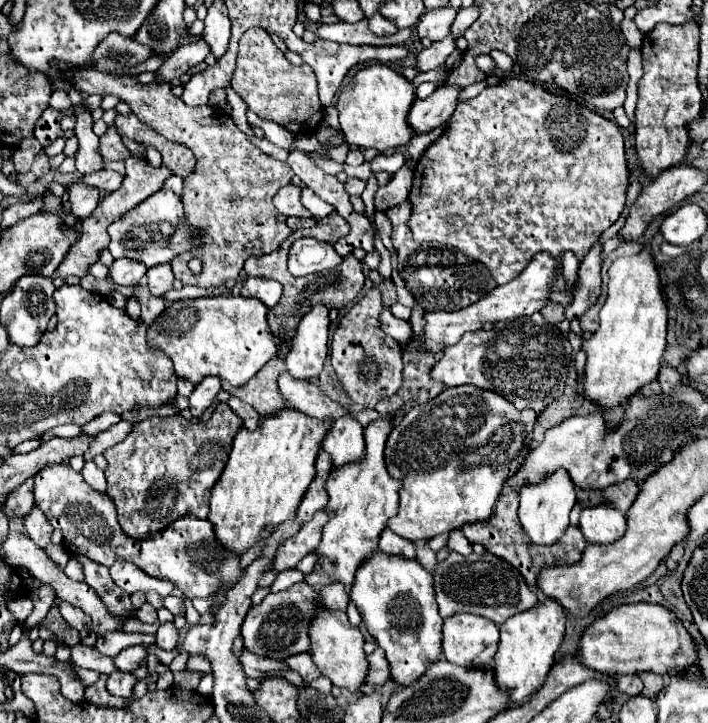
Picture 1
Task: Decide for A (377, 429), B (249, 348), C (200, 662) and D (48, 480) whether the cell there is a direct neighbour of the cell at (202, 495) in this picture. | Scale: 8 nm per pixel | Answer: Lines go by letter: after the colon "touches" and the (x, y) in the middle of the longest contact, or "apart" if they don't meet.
A: apart
B: apart
C: apart
D: touches (150, 533)

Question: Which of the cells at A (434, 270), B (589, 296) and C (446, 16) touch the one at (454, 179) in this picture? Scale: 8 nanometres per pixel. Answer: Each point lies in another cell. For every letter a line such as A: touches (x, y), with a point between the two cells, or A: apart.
A: touches (447, 245)
B: touches (589, 249)
C: apart

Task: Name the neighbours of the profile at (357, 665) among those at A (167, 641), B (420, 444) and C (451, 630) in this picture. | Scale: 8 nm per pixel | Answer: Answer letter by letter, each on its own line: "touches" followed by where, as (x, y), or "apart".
A: apart
B: apart
C: apart

